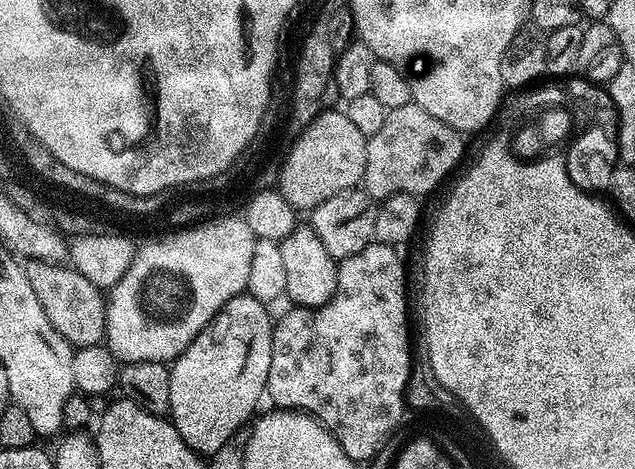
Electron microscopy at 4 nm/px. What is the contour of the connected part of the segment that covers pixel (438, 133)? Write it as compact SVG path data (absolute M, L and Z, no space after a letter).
M415 102L406 106L389 108L386 114L386 122L373 134L367 137L368 149L366 150L366 170L362 187L373 201L385 200L399 192L405 192L417 198L424 198L427 192L432 192L448 176L448 171L464 156L465 137L456 129L451 128L446 122L434 118L434 114L426 114L422 106Z

